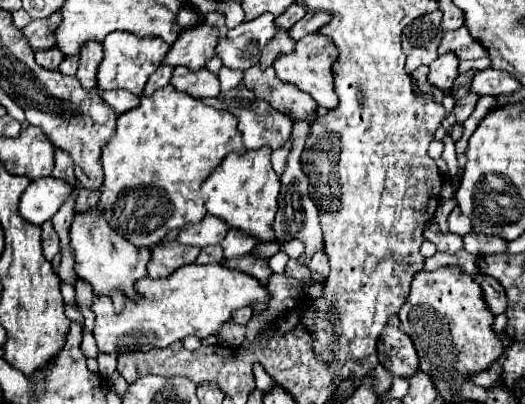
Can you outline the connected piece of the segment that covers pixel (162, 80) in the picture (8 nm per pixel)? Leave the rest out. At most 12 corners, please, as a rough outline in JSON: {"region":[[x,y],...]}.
{"region":[[159,67],[147,81],[143,95],[169,85],[173,67]]}

